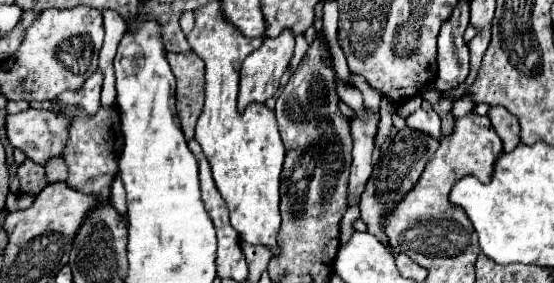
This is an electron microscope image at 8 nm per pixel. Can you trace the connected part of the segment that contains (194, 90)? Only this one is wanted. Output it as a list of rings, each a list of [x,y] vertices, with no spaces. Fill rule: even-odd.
[[[168,53],[168,63],[176,75],[176,109],[182,131],[190,141],[194,123],[202,111],[202,59],[194,53]]]

